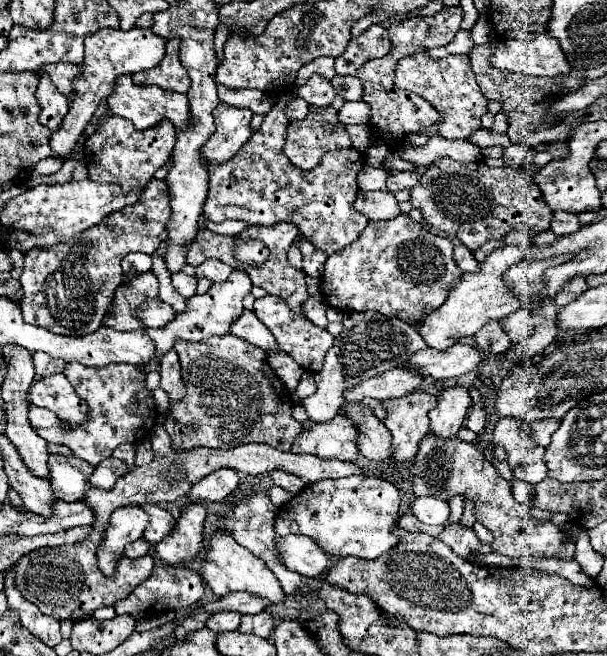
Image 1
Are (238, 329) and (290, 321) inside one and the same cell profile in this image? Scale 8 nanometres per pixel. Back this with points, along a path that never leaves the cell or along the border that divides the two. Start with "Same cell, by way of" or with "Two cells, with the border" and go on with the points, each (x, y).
Two cells, with the border (253, 310), (254, 314), (260, 319), (260, 322), (274, 335), (279, 349)

